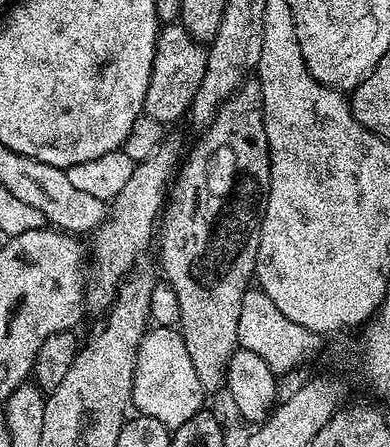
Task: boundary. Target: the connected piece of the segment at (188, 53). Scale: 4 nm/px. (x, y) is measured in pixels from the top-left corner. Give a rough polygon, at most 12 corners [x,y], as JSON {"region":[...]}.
{"region":[[178,21],[156,34],[144,114],[171,125],[191,112],[205,44]]}

